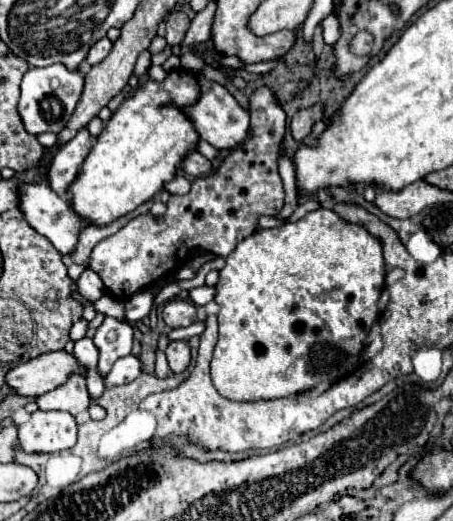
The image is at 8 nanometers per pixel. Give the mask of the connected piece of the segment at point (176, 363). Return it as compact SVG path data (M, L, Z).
M185 340L169 342L165 354L167 354L167 360L169 360L171 372L177 372L179 374L179 372L183 372L189 366L191 356L189 356L189 346L187 346Z

